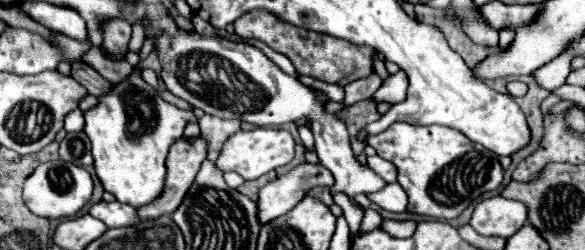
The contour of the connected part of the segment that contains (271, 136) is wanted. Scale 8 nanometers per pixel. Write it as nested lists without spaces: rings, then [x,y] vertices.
[[[252,129],[252,131],[238,131],[234,133],[226,145],[222,155],[216,161],[216,167],[222,171],[238,171],[244,179],[258,179],[260,175],[282,167],[292,161],[294,157],[294,139],[284,129]]]

